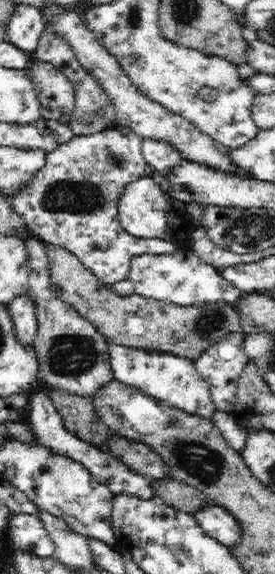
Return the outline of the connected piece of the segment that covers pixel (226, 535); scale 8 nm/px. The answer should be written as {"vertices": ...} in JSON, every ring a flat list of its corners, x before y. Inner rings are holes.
{"vertices":[[211,504,201,506,193,514,197,524,204,530,207,536,218,540,228,548,236,544,240,538,239,521,226,509]]}

